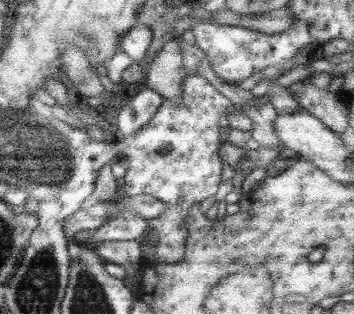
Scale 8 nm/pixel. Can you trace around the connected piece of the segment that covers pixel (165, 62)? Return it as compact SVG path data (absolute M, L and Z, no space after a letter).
M176 40L164 43L150 62L143 83L172 104L180 104L180 84L186 78Z

